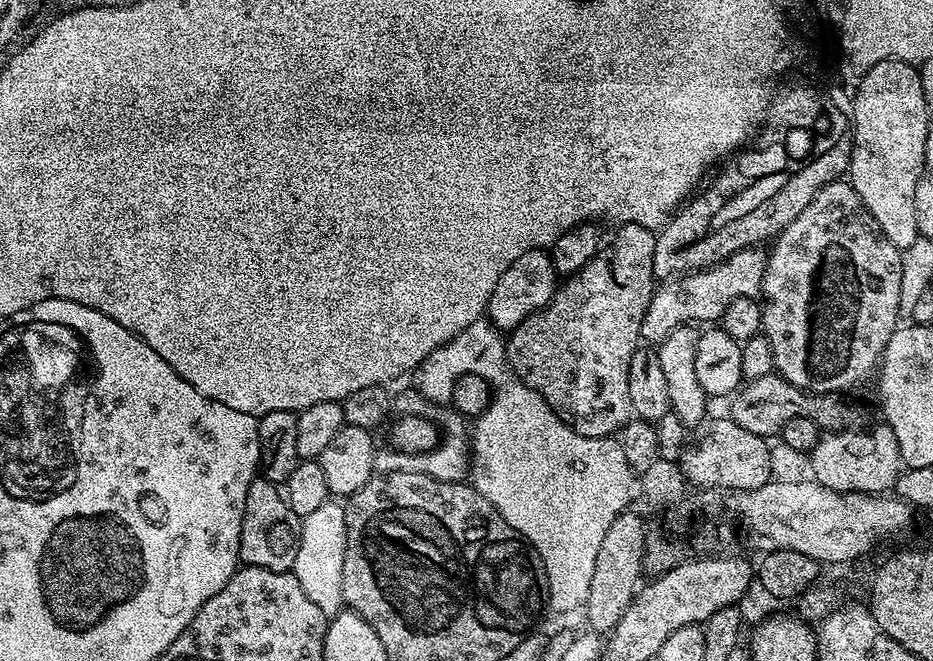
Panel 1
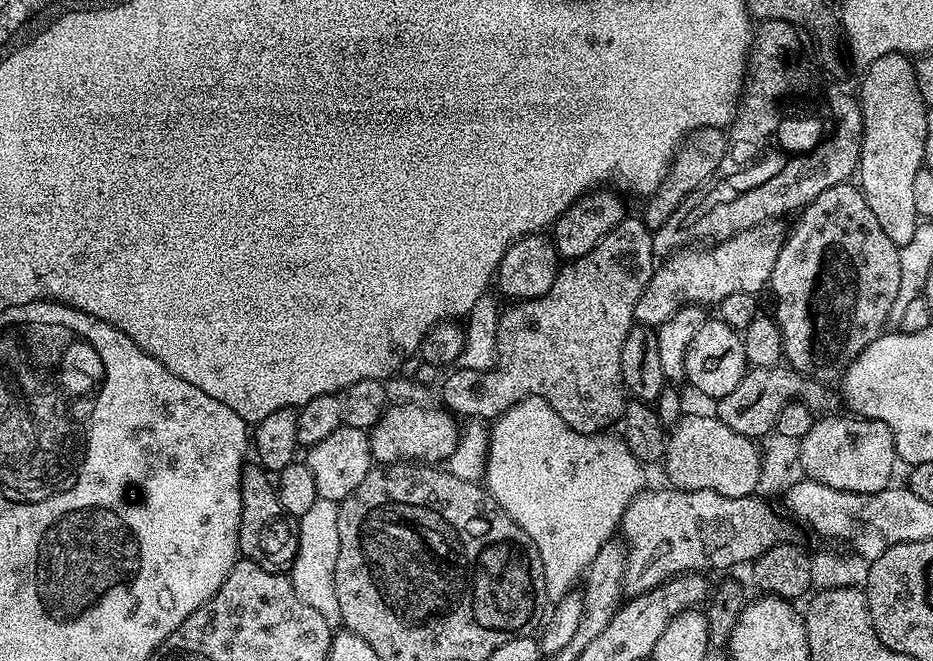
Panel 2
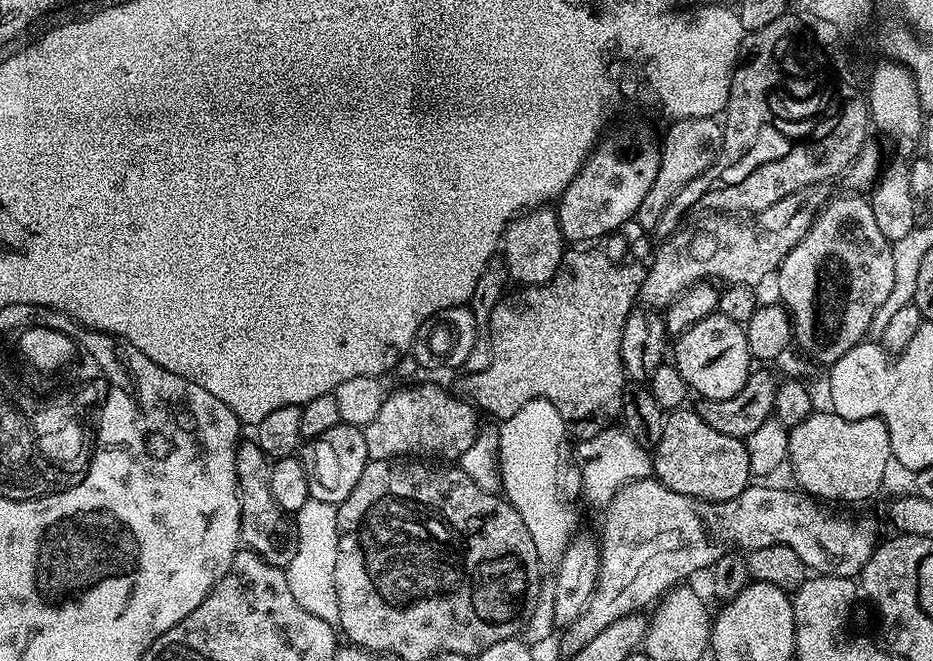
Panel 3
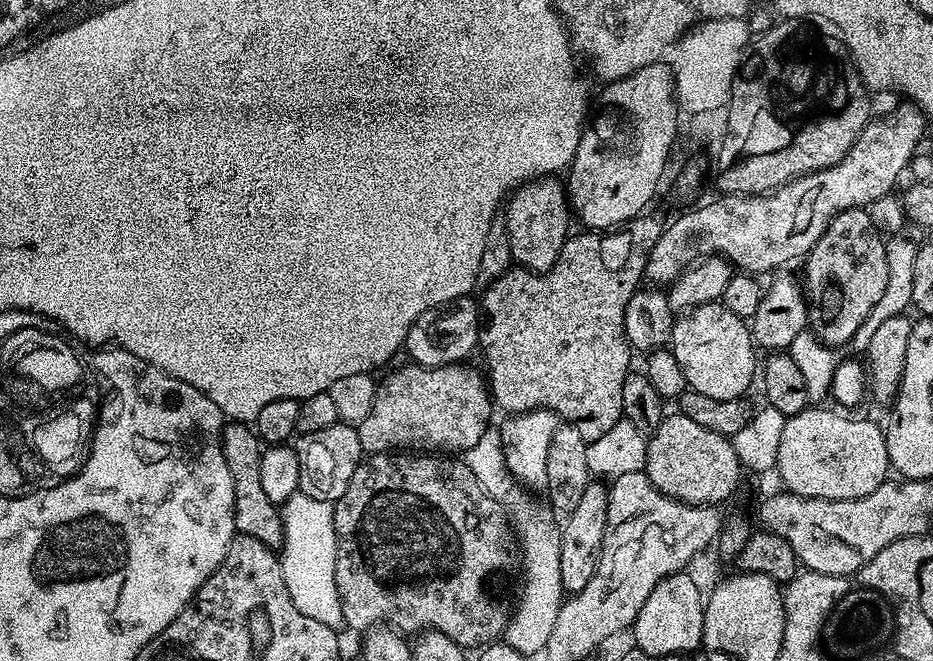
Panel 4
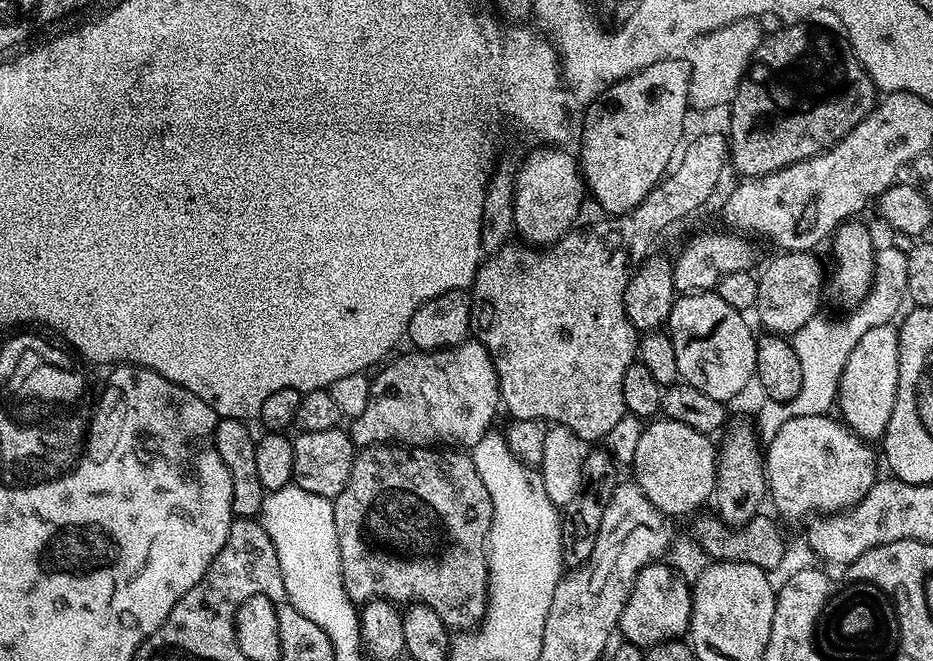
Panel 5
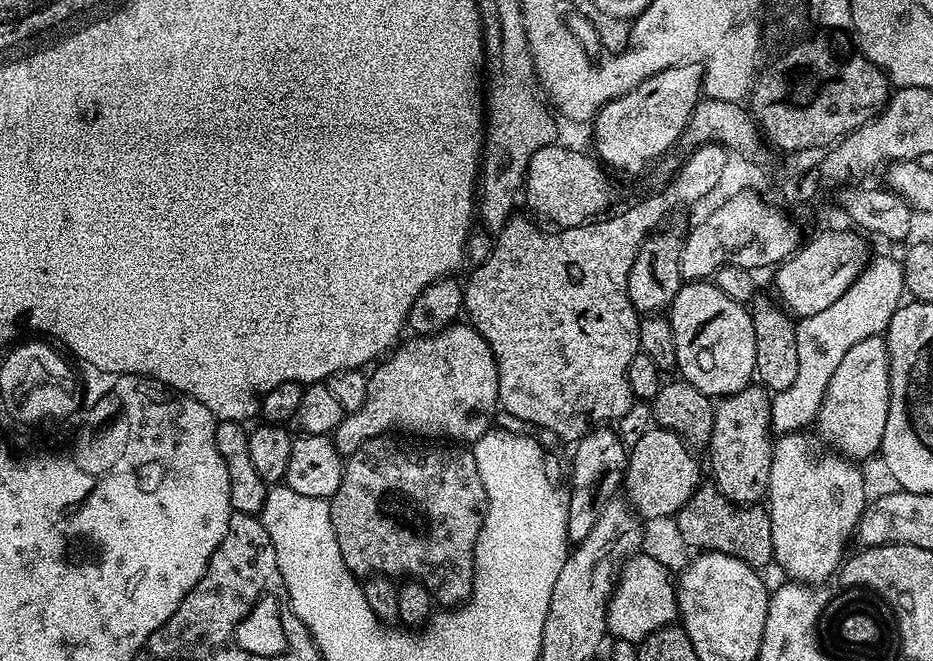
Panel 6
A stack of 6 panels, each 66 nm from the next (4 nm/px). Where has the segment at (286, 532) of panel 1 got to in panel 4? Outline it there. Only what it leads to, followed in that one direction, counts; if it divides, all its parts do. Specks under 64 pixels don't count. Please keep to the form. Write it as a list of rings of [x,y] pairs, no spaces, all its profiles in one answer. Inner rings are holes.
[[[228,422],[222,434],[222,454],[230,469],[234,482],[234,522],[241,536],[253,536],[269,546],[275,545],[283,537],[284,524],[280,521],[280,508],[270,498],[266,498],[261,481],[260,453],[262,441],[255,431],[244,422]]]

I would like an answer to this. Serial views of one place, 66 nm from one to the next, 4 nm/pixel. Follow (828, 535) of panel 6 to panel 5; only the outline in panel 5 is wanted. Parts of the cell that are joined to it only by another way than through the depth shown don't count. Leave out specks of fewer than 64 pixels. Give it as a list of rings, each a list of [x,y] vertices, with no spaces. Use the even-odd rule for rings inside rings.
[[[831,415],[823,416],[799,416],[798,418],[790,418],[790,422],[782,422],[782,430],[778,430],[778,434],[774,434],[774,438],[767,443],[766,446],[766,467],[768,469],[768,490],[770,500],[776,503],[776,508],[784,516],[789,516],[792,520],[800,520],[803,516],[811,517],[813,514],[831,514],[834,512],[843,512],[845,508],[853,508],[859,500],[865,496],[870,489],[875,486],[878,473],[876,473],[876,456],[878,460],[878,452],[876,452],[869,441],[863,440],[862,437],[856,435],[851,428],[845,426],[839,419],[831,420]]]

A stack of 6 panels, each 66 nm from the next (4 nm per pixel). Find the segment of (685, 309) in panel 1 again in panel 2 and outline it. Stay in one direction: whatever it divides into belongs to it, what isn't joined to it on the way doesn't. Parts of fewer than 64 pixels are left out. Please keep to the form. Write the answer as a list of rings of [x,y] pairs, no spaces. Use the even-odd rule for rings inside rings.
[[[771,222],[742,230],[728,240],[713,243],[713,248],[705,252],[695,246],[673,252],[653,271],[646,290],[642,290],[638,306],[634,306],[635,323],[657,329],[666,318],[688,304],[719,306],[726,294],[760,294],[763,288],[765,291],[772,278],[774,262],[778,262],[778,254],[784,245],[786,228],[782,224]]]

